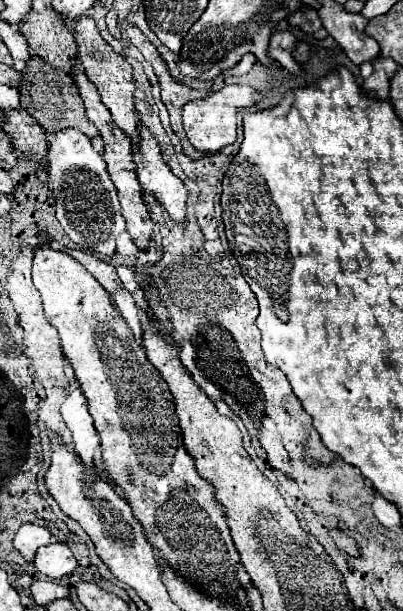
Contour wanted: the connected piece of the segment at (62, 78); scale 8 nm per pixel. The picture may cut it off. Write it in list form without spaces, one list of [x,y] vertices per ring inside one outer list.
[[[31,55],[31,59],[27,61],[27,67],[21,71],[23,79],[19,85],[19,95],[21,95],[21,107],[45,129],[45,131],[57,131],[57,129],[65,129],[65,127],[75,127],[81,133],[85,133],[87,137],[95,137],[99,135],[97,129],[89,123],[87,115],[85,115],[85,107],[83,107],[83,99],[77,93],[77,87],[73,83],[73,77],[63,71],[63,69],[55,69],[49,67],[41,57]]]

